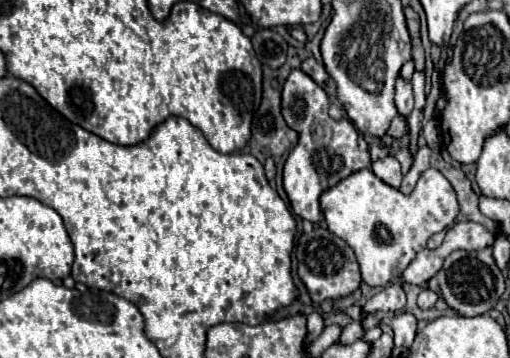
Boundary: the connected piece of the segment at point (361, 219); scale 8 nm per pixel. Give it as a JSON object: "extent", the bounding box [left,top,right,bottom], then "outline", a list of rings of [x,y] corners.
{"extent":[321,168,459,286],"outline":[[[363,168],[321,194],[321,212],[327,228],[353,248],[363,282],[369,286],[385,286],[427,246],[431,234],[441,232],[455,222],[459,202],[453,186],[439,170],[425,170],[415,190],[405,196],[397,188],[381,182],[371,168]]]}

